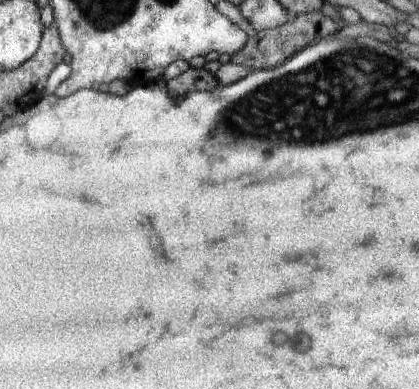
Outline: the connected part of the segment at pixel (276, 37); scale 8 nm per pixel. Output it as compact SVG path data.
M321 11L296 15L292 21L288 21L282 26L257 31L254 36L250 36L244 48L231 56L230 63L246 66L246 68L250 68L250 73L274 68L284 64L284 61L287 61L305 46L314 44L326 36L336 34L338 30L336 22L333 22L333 19L325 16Z

